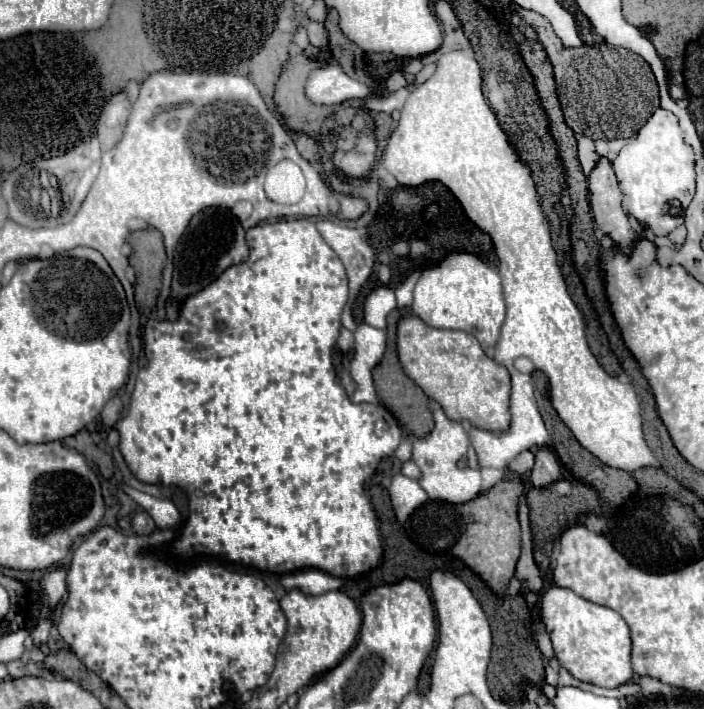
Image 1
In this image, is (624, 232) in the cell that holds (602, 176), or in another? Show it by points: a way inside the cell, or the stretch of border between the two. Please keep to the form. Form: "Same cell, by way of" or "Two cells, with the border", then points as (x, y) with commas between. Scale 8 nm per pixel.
Same cell, by way of (613, 204)

